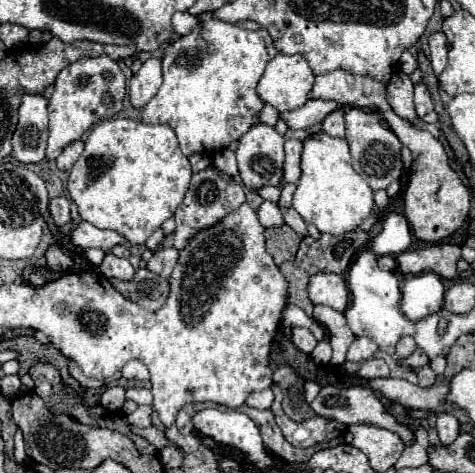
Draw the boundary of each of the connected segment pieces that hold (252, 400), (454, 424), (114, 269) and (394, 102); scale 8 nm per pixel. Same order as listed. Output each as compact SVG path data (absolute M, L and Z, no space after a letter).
M262 389L262 391L250 393L248 399L246 399L246 405L248 407L254 407L254 409L270 409L272 401L274 401L272 389Z
M436 413L436 429L442 445L450 445L458 437L458 421L450 413Z
M112 253L106 255L106 259L102 261L100 265L100 273L108 279L120 279L120 281L130 281L136 273L136 269L130 265L128 259L122 259L122 257L116 257Z
M406 73L392 75L386 87L386 99L398 117L416 125L418 115L414 111L414 85Z

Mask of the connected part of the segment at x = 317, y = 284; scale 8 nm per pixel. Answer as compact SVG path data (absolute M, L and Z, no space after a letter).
M312 273L308 279L308 297L314 305L328 305L344 311L348 305L348 287L338 273Z

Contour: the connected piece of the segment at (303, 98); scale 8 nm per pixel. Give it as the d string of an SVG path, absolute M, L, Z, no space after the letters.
M276 55L258 81L258 97L276 111L296 109L308 101L314 83L312 69L300 55Z

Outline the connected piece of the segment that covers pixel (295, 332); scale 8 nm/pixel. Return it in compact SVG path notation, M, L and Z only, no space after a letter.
M292 329L292 331L290 331L290 339L292 339L292 343L294 343L300 351L304 351L304 353L312 353L312 349L314 349L316 343L318 343L308 329Z

